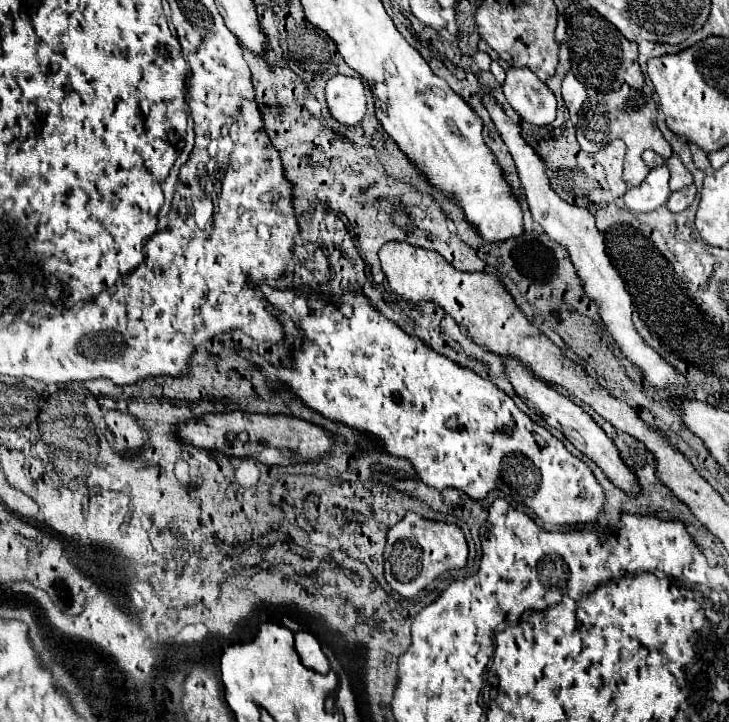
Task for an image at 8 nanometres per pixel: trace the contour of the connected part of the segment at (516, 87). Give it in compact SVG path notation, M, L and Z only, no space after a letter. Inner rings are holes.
M509 68L503 94L523 122L547 126L555 120L555 94L529 68Z

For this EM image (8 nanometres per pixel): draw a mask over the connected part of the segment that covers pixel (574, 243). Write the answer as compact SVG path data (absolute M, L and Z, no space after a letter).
M485 94L485 108L489 110L491 114L491 120L493 124L497 126L501 138L505 140L505 144L509 146L509 152L515 160L515 166L517 166L517 172L519 172L519 178L521 178L521 184L523 184L523 190L525 190L525 196L527 196L527 204L529 204L529 210L533 214L533 220L537 224L543 226L543 230L547 232L547 236L551 236L555 242L559 242L561 246L565 246L569 250L569 256L573 260L573 266L577 270L577 274L581 276L583 280L583 288L587 292L587 296L591 300L597 302L599 306L599 314L603 318L603 322L607 324L609 332L613 334L613 338L617 340L619 348L623 350L623 354L643 372L645 380L655 384L655 386L665 386L665 388L683 388L687 386L687 380L683 374L679 374L671 364L667 364L655 350L651 350L643 340L641 336L637 334L633 322L631 322L631 312L633 312L633 302L631 302L631 296L629 292L625 290L625 284L621 280L621 276L617 274L617 270L613 268L613 264L609 262L607 254L605 254L605 244L603 244L603 236L601 232L597 232L595 228L595 218L589 210L585 208L579 208L579 206L573 206L565 200L561 200L555 190L551 188L549 180L547 180L547 174L545 174L545 164L541 162L541 158L533 152L533 148L521 138L521 128L515 126L507 114L503 112L503 108L489 96Z

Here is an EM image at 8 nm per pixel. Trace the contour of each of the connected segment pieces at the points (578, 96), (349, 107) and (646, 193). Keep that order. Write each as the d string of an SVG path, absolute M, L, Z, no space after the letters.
M569 72L569 74L565 76L565 80L563 80L561 94L563 94L563 102L565 102L565 106L567 106L567 110L569 110L571 116L575 116L575 114L579 112L581 104L583 104L585 98L587 98L585 86L583 86L571 72Z
M333 76L325 86L325 98L331 118L341 124L357 126L365 116L365 88L351 76Z
M657 166L649 172L641 186L627 190L625 206L633 212L653 212L667 202L669 194L669 170Z

